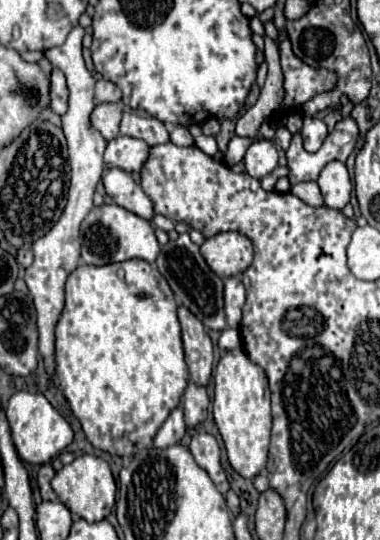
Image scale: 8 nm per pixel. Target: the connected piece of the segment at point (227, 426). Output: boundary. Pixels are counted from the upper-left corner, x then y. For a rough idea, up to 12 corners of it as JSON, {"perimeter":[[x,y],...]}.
{"perimeter":[[241,347],[217,363],[213,417],[233,469],[265,469],[271,401]]}

